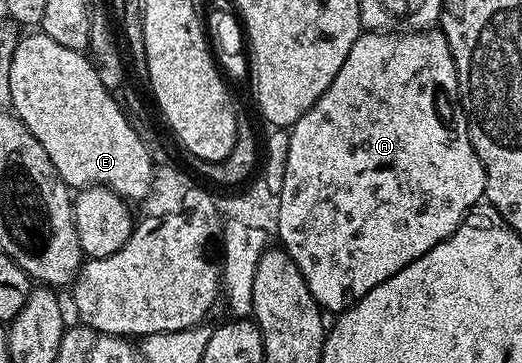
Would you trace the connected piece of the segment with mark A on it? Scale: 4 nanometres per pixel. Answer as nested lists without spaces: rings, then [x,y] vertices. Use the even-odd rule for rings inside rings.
[[[408,29],[402,35],[388,35],[388,30],[380,31],[366,30],[351,45],[351,53],[347,53],[347,61],[335,73],[335,81],[295,121],[289,131],[289,148],[287,149],[287,165],[285,166],[285,176],[283,177],[283,189],[281,190],[278,213],[278,227],[276,238],[280,246],[299,265],[299,273],[307,281],[307,289],[315,297],[315,301],[326,312],[340,313],[353,306],[358,299],[363,298],[375,285],[387,281],[399,269],[411,265],[417,258],[423,257],[439,241],[443,241],[450,233],[461,224],[461,220],[482,202],[485,193],[485,170],[475,153],[475,149],[469,140],[469,128],[464,125],[449,128],[442,121],[437,113],[437,93],[440,87],[456,88],[457,70],[455,61],[449,52],[449,46],[445,40],[445,35],[440,29]]]

